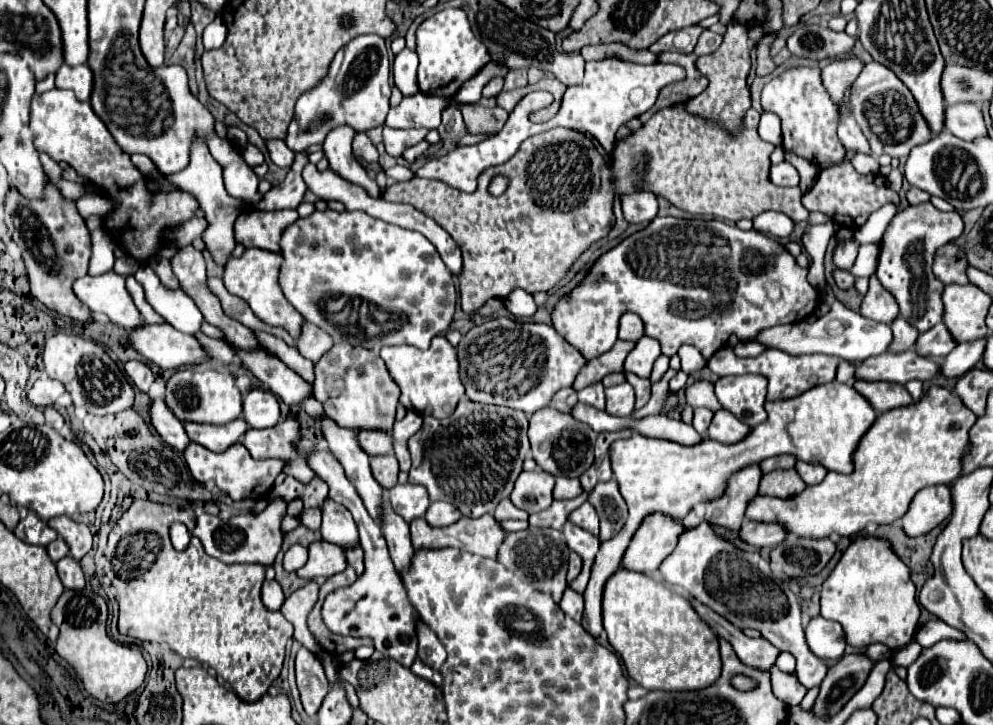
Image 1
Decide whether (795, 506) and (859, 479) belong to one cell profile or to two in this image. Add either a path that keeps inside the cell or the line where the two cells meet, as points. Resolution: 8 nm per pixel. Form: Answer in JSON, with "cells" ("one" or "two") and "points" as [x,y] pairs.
{"cells":"one","points":[[828,491]]}

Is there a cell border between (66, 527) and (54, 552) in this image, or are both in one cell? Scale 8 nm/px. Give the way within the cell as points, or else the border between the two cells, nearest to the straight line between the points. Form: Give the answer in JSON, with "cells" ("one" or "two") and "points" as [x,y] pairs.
{"cells":"two","points":[[58,536],[63,537],[63,539],[67,542],[67,545],[69,545],[69,556]]}

